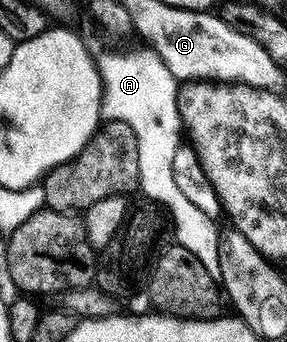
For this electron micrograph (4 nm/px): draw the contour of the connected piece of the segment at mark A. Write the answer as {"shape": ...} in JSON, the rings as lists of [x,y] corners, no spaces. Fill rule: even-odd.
{"shape":[[[148,47],[144,49],[142,53],[108,57],[104,62],[99,62],[104,83],[103,116],[107,120],[130,123],[130,127],[134,127],[134,135],[138,139],[139,192],[144,192],[149,202],[163,207],[170,214],[174,233],[176,229],[175,244],[190,251],[202,267],[214,265],[218,269],[221,230],[216,229],[217,222],[202,215],[202,211],[198,211],[198,207],[194,207],[194,203],[178,191],[178,183],[174,183],[174,151],[178,151],[182,144],[182,124],[176,102],[178,82],[157,53]]]}

